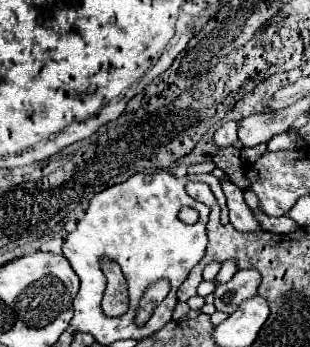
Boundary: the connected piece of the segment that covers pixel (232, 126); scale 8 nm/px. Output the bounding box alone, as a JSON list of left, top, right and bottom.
[214,120,238,148]

